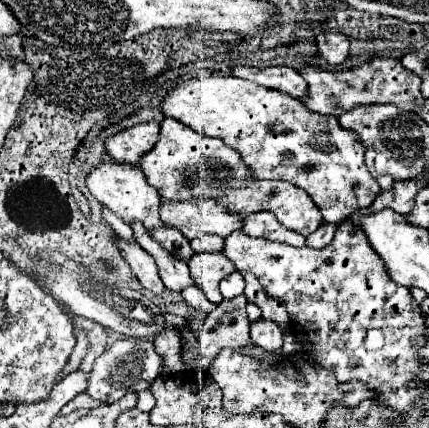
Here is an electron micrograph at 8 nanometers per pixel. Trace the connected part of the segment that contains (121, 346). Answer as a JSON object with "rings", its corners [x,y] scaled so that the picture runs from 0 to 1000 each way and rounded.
{"rings":[[[270,794],[238,832],[224,836],[205,883],[205,916],[214,930],[247,944],[280,935],[294,916],[336,911],[336,897],[354,897],[378,874],[378,836],[364,827],[350,794]]]}

